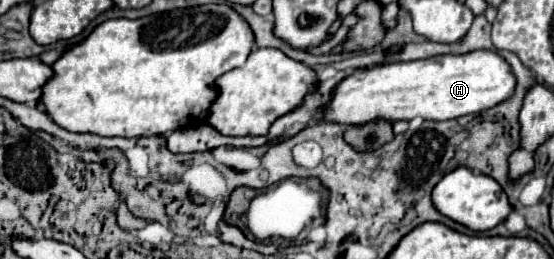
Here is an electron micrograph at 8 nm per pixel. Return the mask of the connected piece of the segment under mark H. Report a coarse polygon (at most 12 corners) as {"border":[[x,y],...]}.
{"border":[[489,49],[357,69],[325,119],[457,119],[507,101]]}

